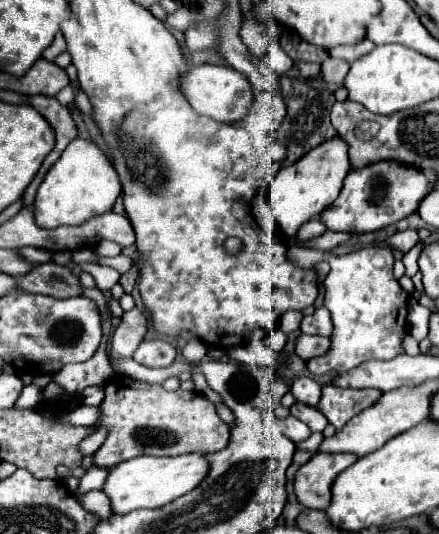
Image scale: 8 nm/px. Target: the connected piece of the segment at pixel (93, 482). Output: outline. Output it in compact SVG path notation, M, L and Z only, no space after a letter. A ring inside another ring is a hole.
M89 467L87 473L79 479L79 489L77 489L77 497L87 493L87 491L93 491L93 489L103 489L103 483L107 479L107 473L109 469L101 469L101 467Z

